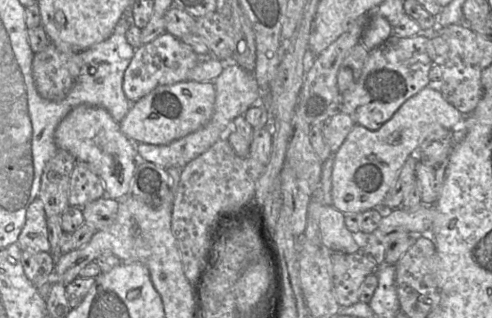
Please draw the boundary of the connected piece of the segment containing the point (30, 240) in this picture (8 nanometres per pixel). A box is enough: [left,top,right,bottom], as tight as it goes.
[16,198,48,252]

